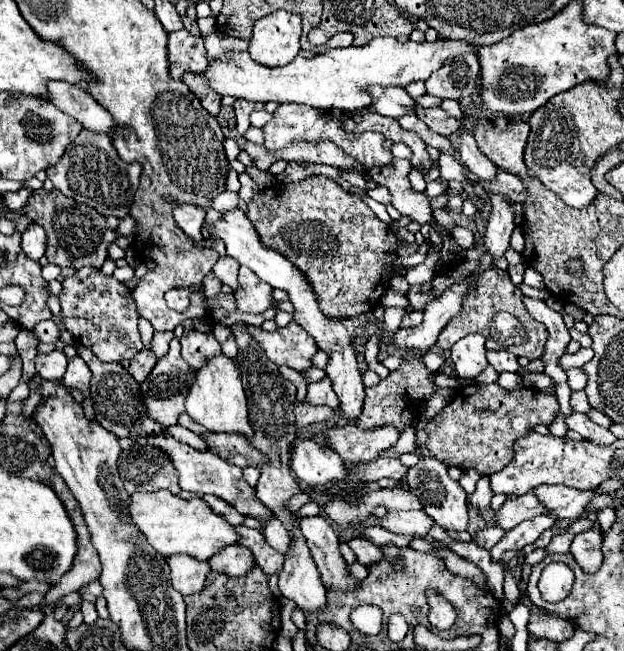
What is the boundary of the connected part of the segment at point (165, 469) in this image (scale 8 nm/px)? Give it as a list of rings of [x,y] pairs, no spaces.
[[[133,445],[119,455],[119,475],[127,493],[167,489],[173,495],[181,491],[169,459],[157,447]]]

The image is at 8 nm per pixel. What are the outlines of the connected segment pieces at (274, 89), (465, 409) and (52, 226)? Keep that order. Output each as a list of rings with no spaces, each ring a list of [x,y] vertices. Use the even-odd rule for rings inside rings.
[[[377,37],[363,47],[339,47],[313,59],[297,55],[285,67],[265,67],[255,63],[247,51],[227,53],[221,61],[209,61],[205,77],[211,89],[219,95],[231,95],[245,101],[277,101],[277,103],[303,103],[317,109],[341,109],[357,111],[371,105],[371,97],[365,93],[371,85],[399,85],[405,87],[411,81],[425,81],[437,71],[449,57],[473,51],[477,47],[467,41],[437,39],[435,43],[399,43],[391,37]]]
[[[497,383],[493,385],[467,385],[455,391],[449,405],[445,405],[427,423],[427,441],[415,445],[419,459],[435,457],[447,467],[475,469],[479,475],[493,475],[501,471],[513,459],[513,443],[535,425],[551,425],[559,411],[555,395],[547,395],[535,389],[505,391]]]
[[[57,189],[33,191],[23,209],[25,215],[33,219],[33,223],[41,225],[47,231],[45,257],[49,259],[49,263],[55,263],[59,267],[71,267],[71,269],[81,269],[85,265],[101,267],[103,261],[107,259],[109,243],[117,239],[117,231],[107,227],[105,217],[101,213],[97,213],[91,207],[85,207],[83,203],[77,203],[75,199],[61,195]]]

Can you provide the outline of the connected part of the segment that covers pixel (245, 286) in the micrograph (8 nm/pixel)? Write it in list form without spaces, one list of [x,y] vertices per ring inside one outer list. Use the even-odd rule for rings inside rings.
[[[241,267],[238,272],[239,286],[235,289],[235,299],[241,311],[245,313],[263,313],[275,309],[277,301],[273,299],[273,287],[261,281],[249,267]]]

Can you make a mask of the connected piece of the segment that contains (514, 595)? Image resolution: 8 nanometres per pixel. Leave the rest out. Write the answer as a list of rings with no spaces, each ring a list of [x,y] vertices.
[[[507,566],[504,571],[504,582],[503,582],[504,596],[507,600],[515,604],[520,601],[518,584],[519,581],[515,580],[512,574],[512,569]]]

